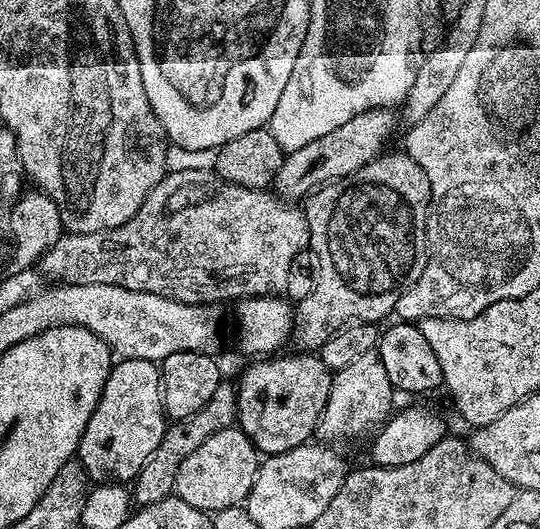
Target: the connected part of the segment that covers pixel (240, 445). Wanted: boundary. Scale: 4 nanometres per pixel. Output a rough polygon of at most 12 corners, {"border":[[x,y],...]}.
{"border":[[215,431],[179,463],[173,493],[206,511],[241,505],[257,446]]}

